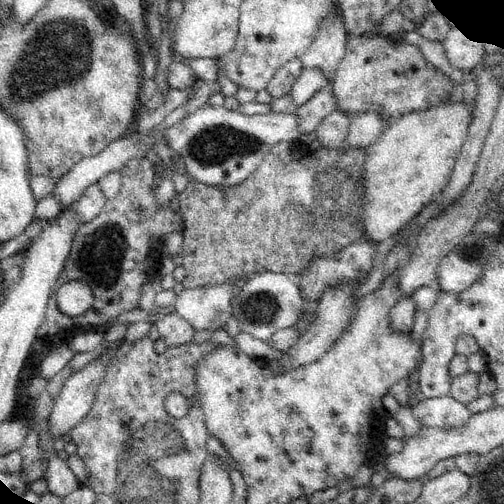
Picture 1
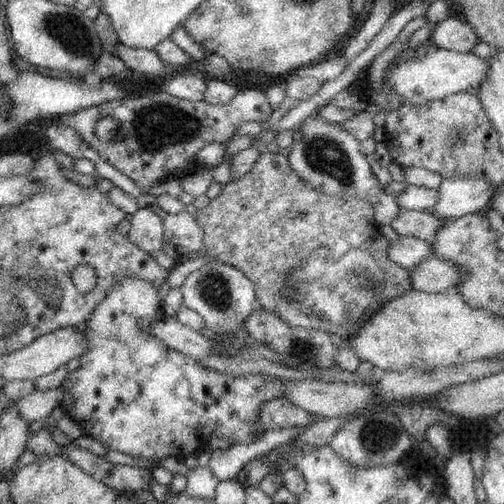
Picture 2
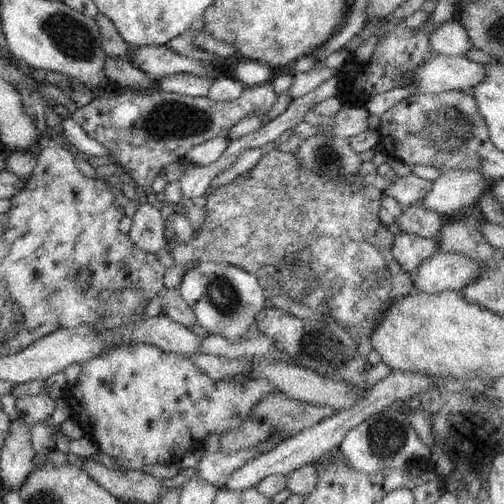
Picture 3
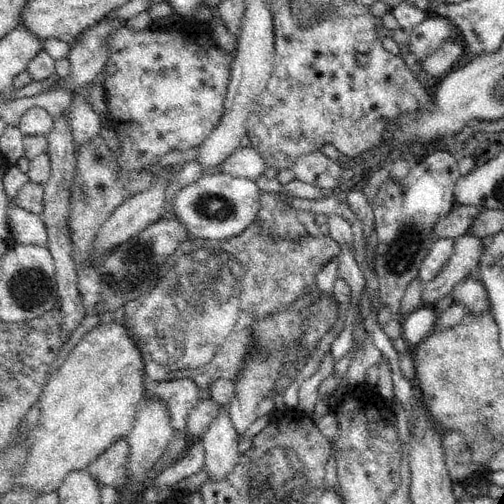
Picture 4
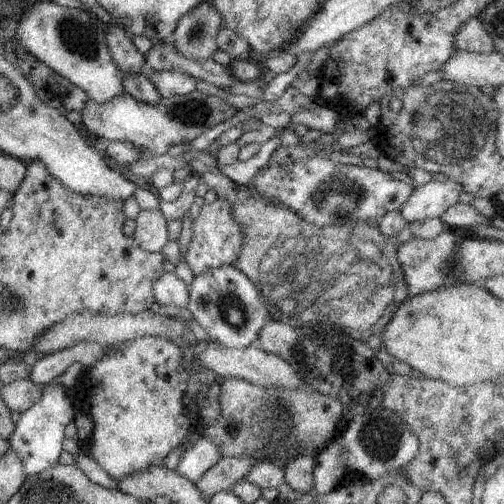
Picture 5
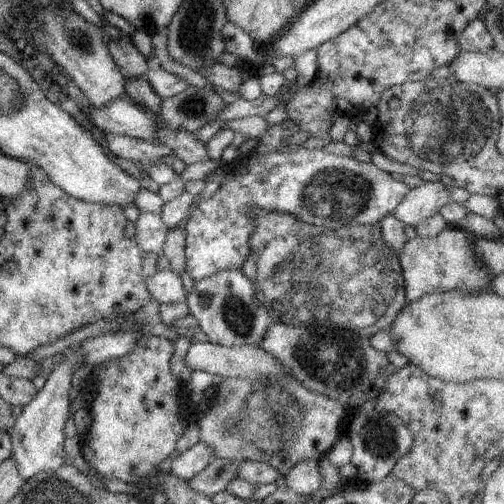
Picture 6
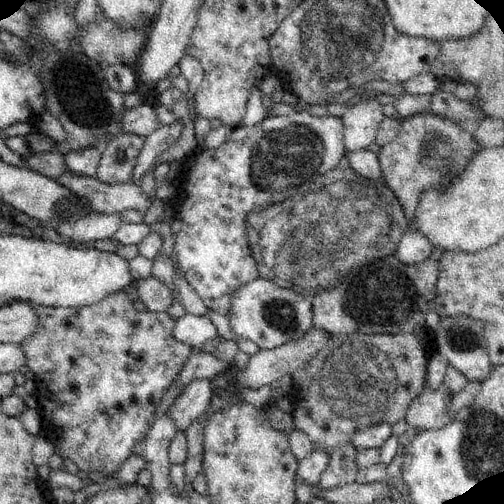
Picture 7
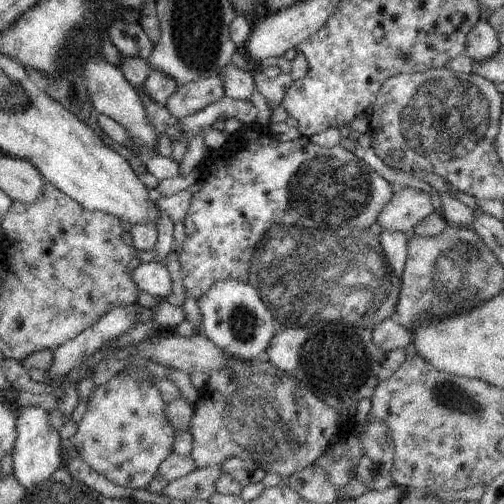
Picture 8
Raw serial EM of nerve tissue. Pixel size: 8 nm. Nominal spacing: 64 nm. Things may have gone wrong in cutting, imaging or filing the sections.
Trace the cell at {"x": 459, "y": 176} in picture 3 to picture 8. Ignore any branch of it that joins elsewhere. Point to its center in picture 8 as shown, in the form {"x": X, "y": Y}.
{"x": 407, "y": 207}

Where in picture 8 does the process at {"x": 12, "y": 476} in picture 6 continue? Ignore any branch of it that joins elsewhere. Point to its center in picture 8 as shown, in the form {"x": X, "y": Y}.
{"x": 7, "y": 493}

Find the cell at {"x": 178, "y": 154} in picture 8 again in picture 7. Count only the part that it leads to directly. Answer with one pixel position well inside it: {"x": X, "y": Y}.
{"x": 156, "y": 143}

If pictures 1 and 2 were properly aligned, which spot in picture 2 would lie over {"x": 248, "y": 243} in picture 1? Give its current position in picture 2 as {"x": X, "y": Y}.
{"x": 261, "y": 239}

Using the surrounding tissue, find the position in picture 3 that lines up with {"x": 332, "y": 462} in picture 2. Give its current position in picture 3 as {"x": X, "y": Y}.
{"x": 342, "y": 461}

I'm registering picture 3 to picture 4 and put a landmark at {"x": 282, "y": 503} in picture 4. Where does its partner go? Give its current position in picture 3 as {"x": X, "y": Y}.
{"x": 464, "y": 114}

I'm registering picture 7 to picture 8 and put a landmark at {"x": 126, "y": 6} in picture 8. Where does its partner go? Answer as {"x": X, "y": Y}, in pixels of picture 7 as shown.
{"x": 11, "y": 117}

